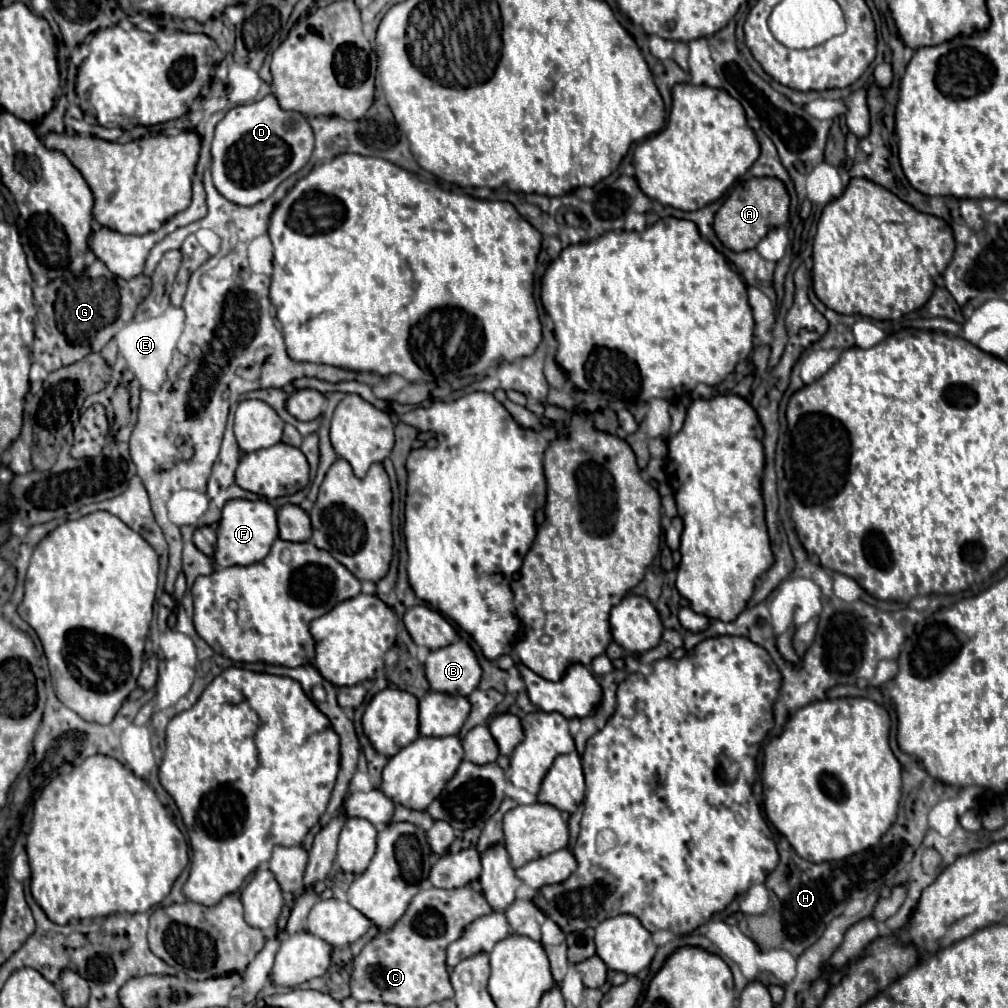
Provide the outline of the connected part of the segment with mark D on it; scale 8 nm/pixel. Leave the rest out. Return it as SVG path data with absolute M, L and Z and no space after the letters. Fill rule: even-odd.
M272 94L260 102L236 106L218 122L212 140L212 180L214 188L230 202L254 206L278 188L288 176L296 174L314 150L312 128L300 112L286 112Z

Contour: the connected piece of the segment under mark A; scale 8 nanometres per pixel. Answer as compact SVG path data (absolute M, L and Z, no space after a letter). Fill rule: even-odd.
M748 178L734 186L722 208L716 212L714 232L718 240L734 252L752 250L764 238L764 234L768 234L768 230L786 224L788 206L790 196L778 178Z

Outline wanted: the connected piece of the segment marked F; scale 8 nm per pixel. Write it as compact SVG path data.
M266 500L226 502L216 534L218 534L218 544L214 552L214 564L218 564L220 568L250 566L254 562L260 562L270 552L272 542L278 538L276 508L270 506Z

